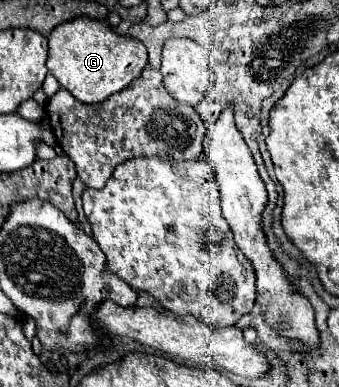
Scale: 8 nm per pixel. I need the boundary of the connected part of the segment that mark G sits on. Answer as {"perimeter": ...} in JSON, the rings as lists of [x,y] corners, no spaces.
{"perimeter":[[[86,16],[74,18],[56,26],[48,34],[48,70],[58,80],[60,88],[68,90],[76,100],[84,104],[104,102],[114,92],[126,88],[140,76],[148,62],[146,46],[128,36],[116,34],[106,22]]]}

